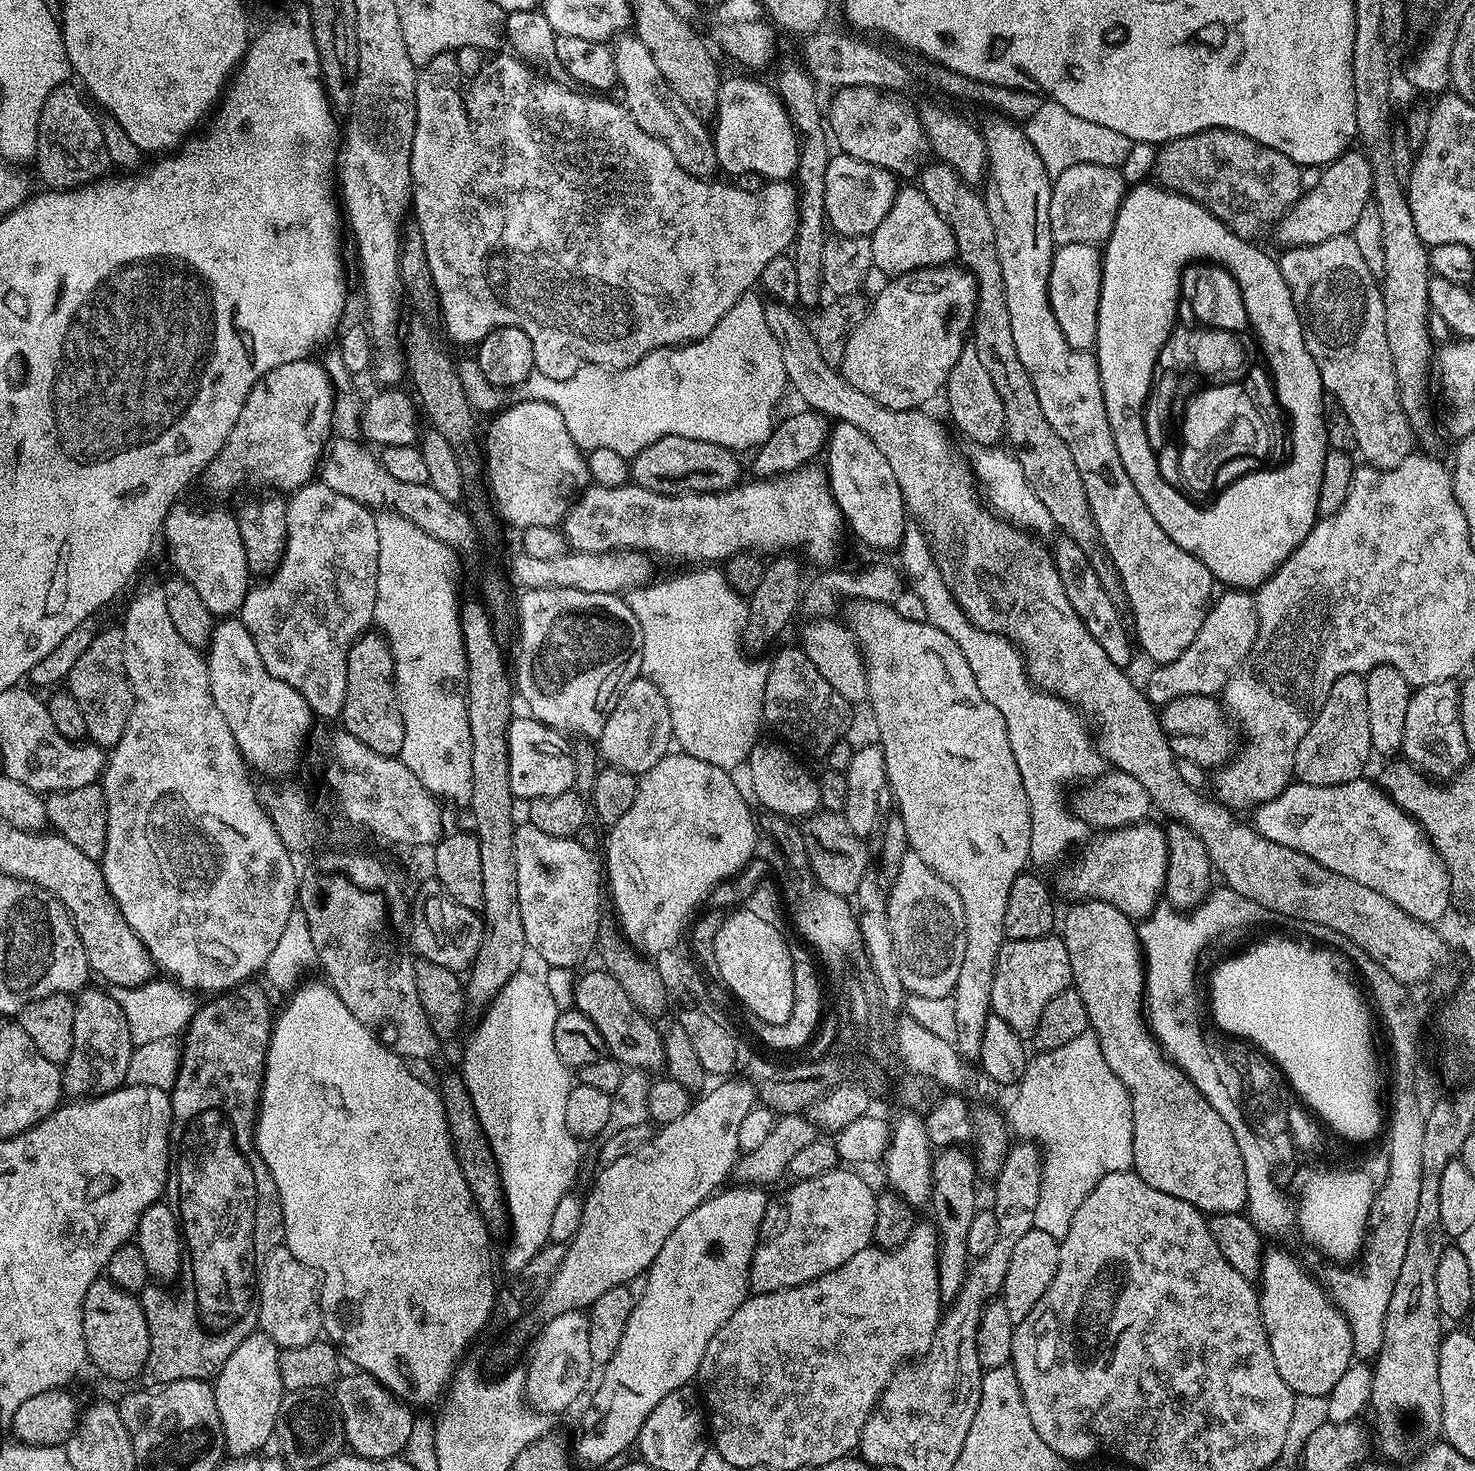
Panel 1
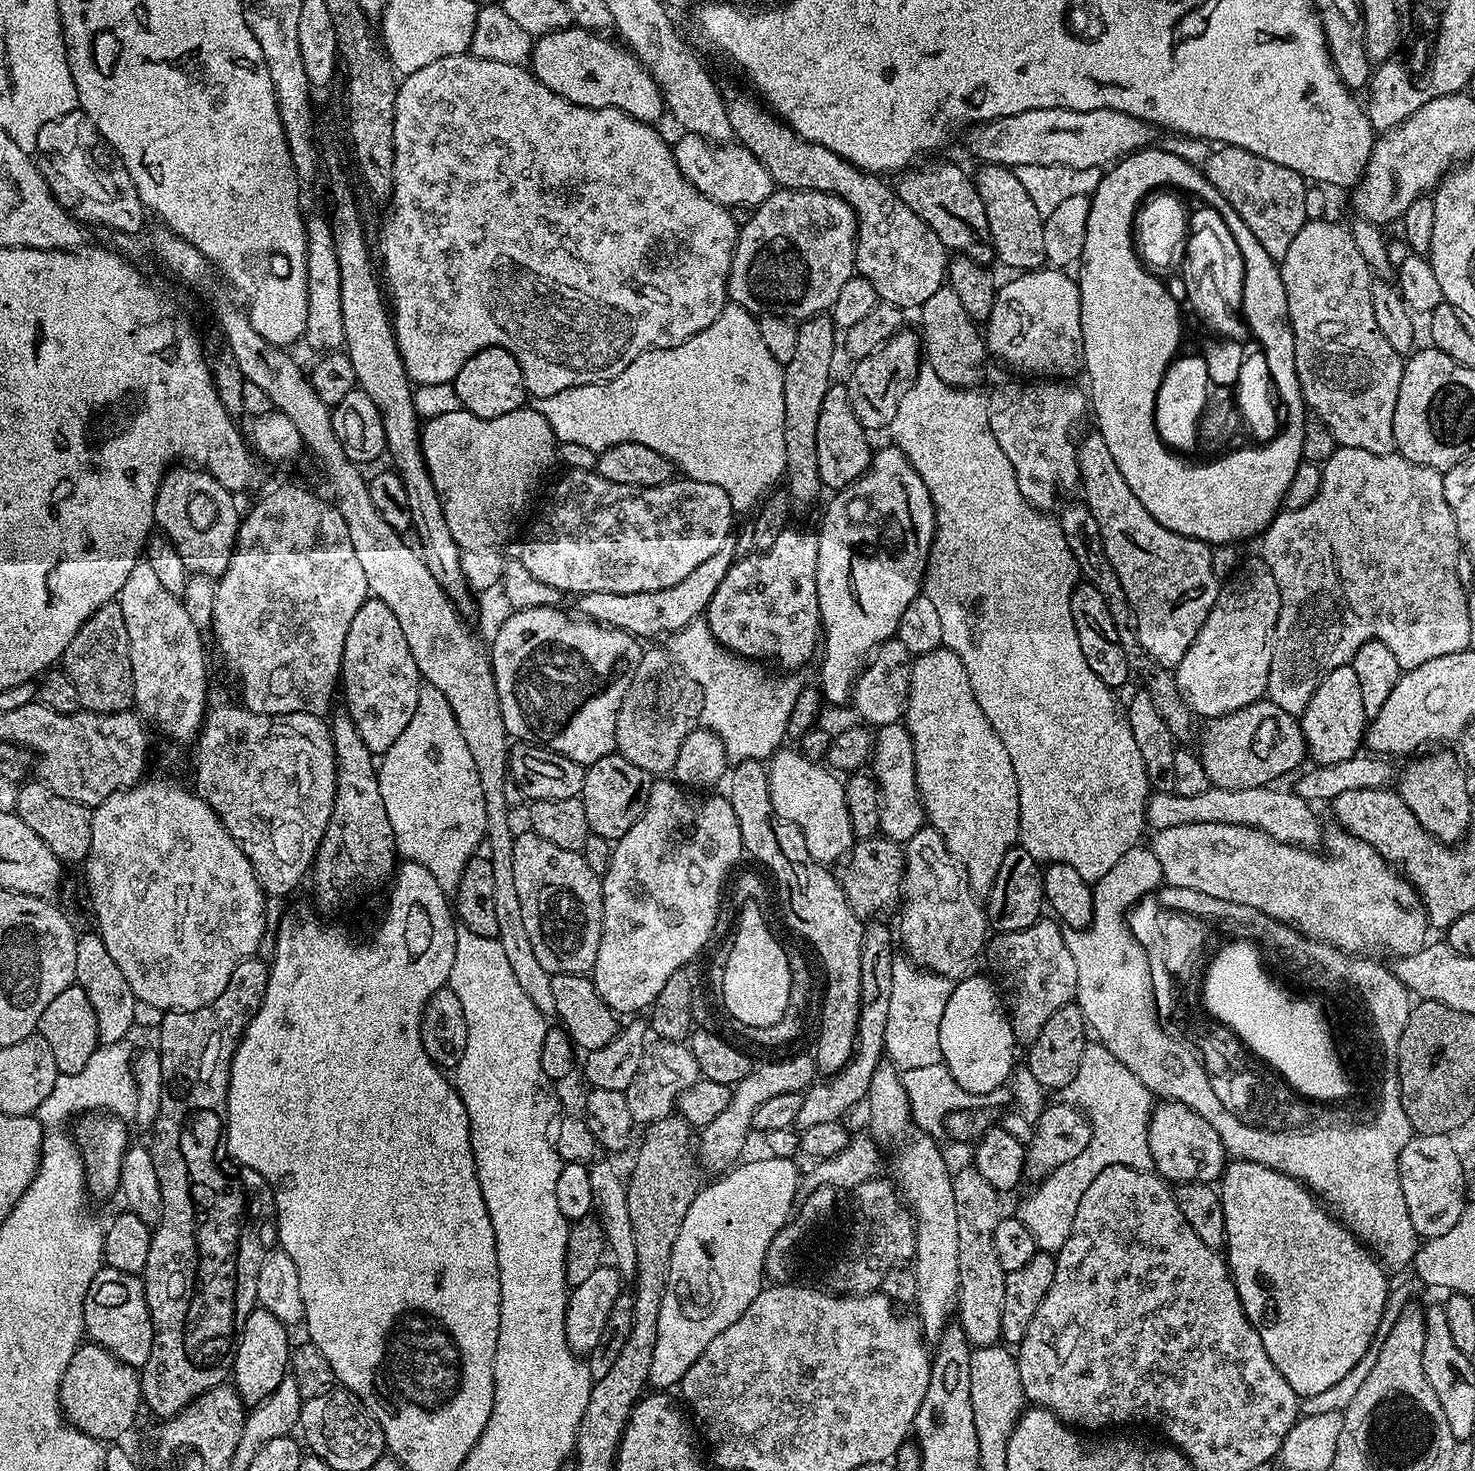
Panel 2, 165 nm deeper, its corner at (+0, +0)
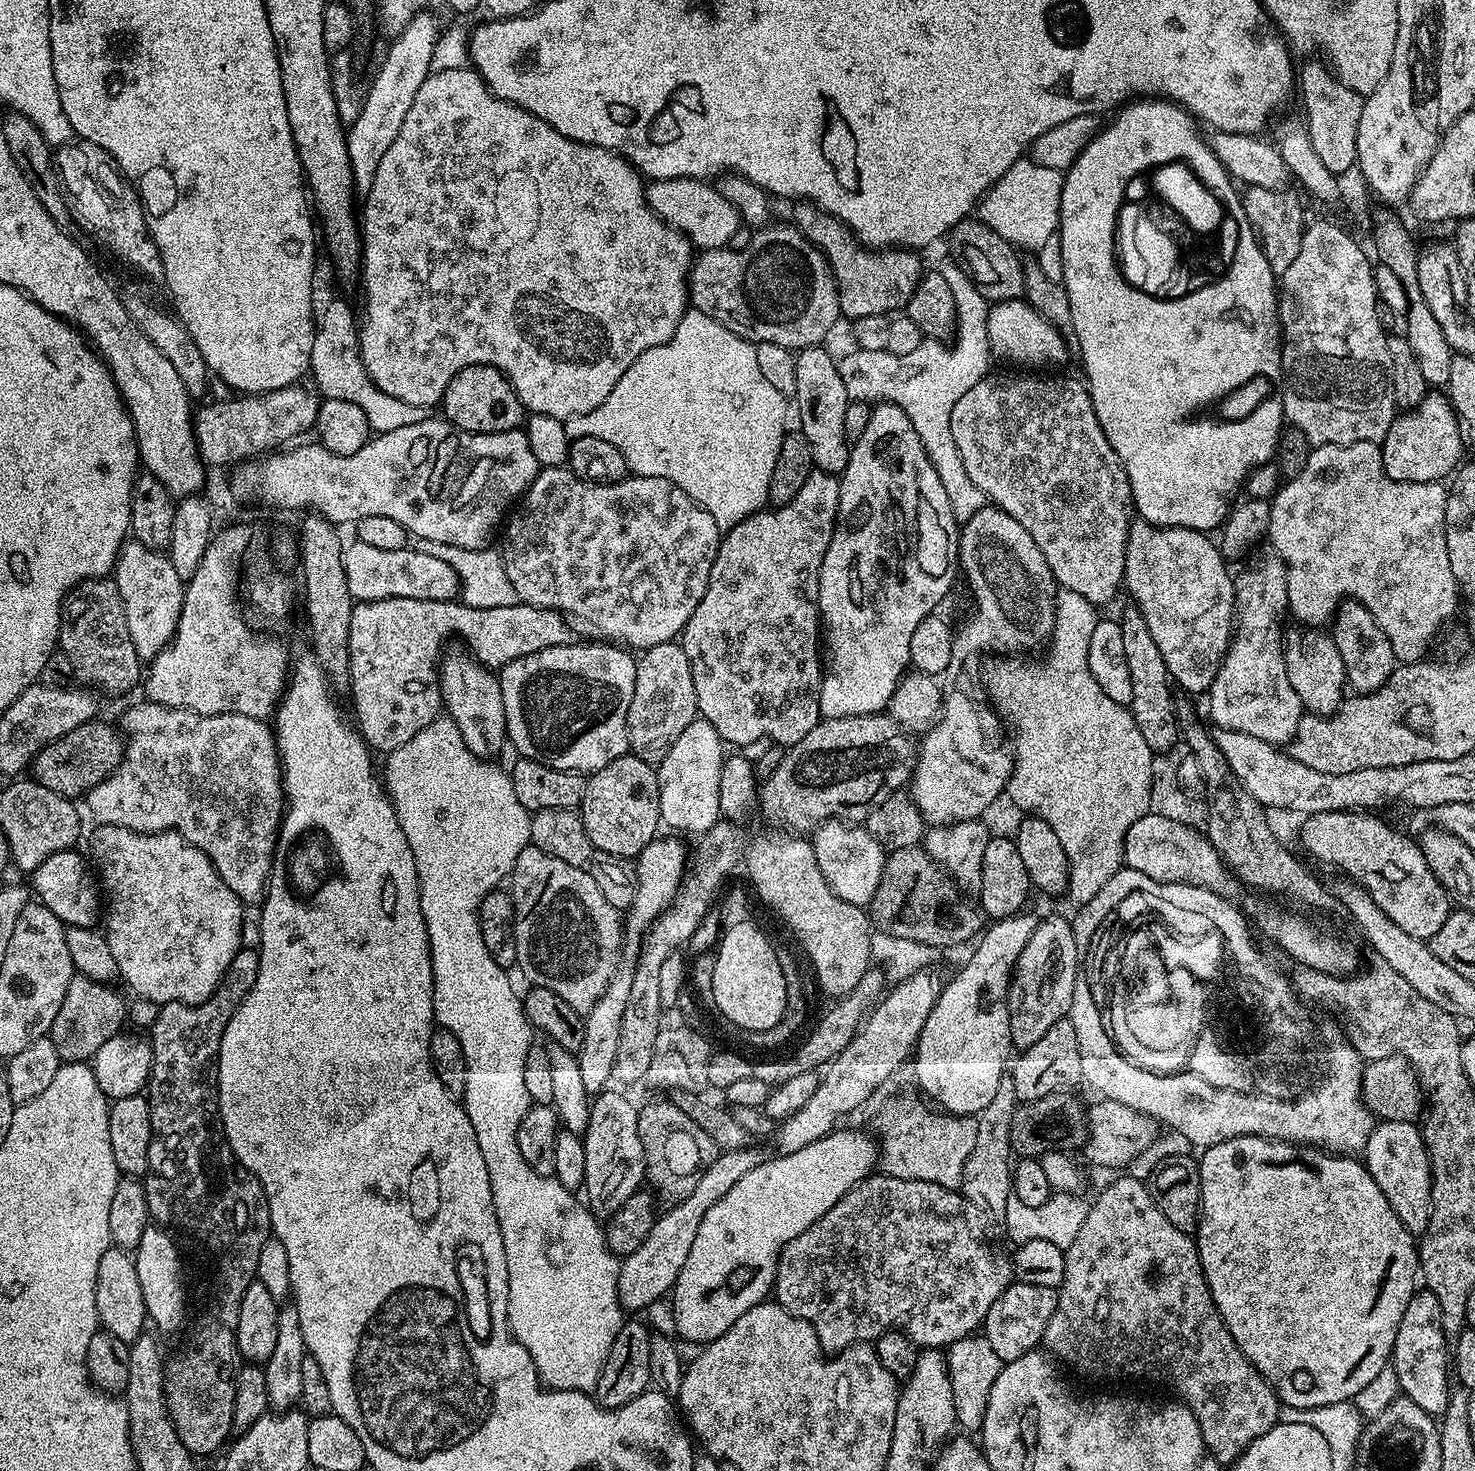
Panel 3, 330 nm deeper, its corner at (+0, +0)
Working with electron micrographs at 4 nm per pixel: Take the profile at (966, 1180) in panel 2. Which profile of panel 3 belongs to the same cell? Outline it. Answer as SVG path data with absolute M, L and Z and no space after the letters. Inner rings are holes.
M1005 1074L998 1082L998 1094L994 1094L994 1098L990 1098L987 1106L976 1116L978 1136L969 1158L966 1159L958 1191L963 1203L971 1211L973 1208L984 1216L1003 1218L1006 1214L1006 1202L1012 1197L1014 1153L1008 1139L1010 1138L1010 1122L1017 1107L1014 1078L1011 1074Z

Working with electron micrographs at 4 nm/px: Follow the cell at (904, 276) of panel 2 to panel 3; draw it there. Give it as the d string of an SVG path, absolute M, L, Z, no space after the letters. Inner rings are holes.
M800 202L793 208L796 209L791 219L795 227L828 260L836 280L841 317L853 322L867 315L888 316L907 309L908 300L914 294L922 275L920 260L916 257L919 255L915 251L865 248L846 224L816 204Z

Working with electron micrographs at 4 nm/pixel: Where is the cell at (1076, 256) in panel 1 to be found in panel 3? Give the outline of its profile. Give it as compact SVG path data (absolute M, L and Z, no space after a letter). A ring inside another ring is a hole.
M1023 298L993 303L988 310L988 333L993 357L997 361L1017 364L1020 370L1044 370L1047 364L1062 363L1070 352L1060 331Z

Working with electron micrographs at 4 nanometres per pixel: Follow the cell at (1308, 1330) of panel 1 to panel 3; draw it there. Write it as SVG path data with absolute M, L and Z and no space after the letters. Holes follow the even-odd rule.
M1235 1136L1226 1142L1218 1142L1214 1146L1203 1149L1198 1163L1200 1165L1200 1219L1196 1221L1194 1239L1208 1289L1218 1314L1224 1319L1226 1330L1230 1330L1234 1342L1242 1350L1244 1357L1254 1365L1258 1374L1262 1374L1265 1382L1274 1389L1276 1399L1280 1401L1281 1405L1290 1408L1317 1408L1318 1406L1330 1406L1334 1402L1352 1400L1358 1394L1358 1390L1362 1390L1362 1386L1366 1386L1367 1383L1372 1381L1383 1368L1389 1367L1394 1338L1398 1334L1398 1326L1402 1322L1402 1313L1406 1310L1406 1302L1410 1302L1412 1295L1418 1291L1418 1244L1413 1233L1408 1232L1406 1226L1402 1226L1398 1214L1394 1214L1390 1202L1386 1202L1386 1194L1382 1194L1382 1190L1378 1190L1378 1182L1374 1182L1374 1178L1370 1175L1368 1169L1359 1159L1348 1154L1333 1154L1323 1148L1292 1144L1289 1140L1270 1140L1267 1136Z

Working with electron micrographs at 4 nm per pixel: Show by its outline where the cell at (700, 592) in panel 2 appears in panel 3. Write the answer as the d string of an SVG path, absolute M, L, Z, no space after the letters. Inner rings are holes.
M382 598L380 601L359 601L353 603L350 614L350 674L352 690L350 699L356 707L354 723L360 735L373 753L387 754L406 746L418 730L426 730L442 712L440 698L440 673L438 661L442 656L440 644L451 636L461 636L477 660L487 668L505 668L514 658L546 650L550 646L573 643L572 628L564 613L549 608L530 606L523 602L512 606L497 606L489 609L475 609L474 606L446 601L418 601L415 598Z

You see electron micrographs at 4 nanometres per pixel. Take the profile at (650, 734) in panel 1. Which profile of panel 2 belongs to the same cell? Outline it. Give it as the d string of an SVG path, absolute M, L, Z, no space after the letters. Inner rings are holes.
M649 647L638 662L638 670L630 682L630 690L618 710L616 752L634 762L634 766L642 766L642 770L652 773L653 777L663 777L673 771L682 744L692 730L701 723L700 715L703 709L704 695L698 682L694 682L690 674L683 672L663 647L652 649Z

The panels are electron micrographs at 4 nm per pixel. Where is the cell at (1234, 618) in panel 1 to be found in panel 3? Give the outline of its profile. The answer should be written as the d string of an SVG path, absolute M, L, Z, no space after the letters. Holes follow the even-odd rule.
M1270 546L1257 547L1245 559L1244 565L1246 566L1242 572L1233 577L1235 617L1232 640L1228 645L1228 654L1224 656L1218 674L1206 693L1208 712L1213 720L1211 723L1217 729L1246 733L1275 746L1282 746L1291 743L1297 732L1298 722L1304 715L1301 698L1294 686L1290 686L1285 666L1282 616L1285 616L1288 607L1288 568L1281 556Z

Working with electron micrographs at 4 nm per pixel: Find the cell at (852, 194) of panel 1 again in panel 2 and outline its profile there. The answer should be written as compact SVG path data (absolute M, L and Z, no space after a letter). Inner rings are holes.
M780 188L770 194L761 204L755 205L752 217L748 221L743 221L736 237L736 253L732 255L730 262L730 274L728 275L728 298L731 303L745 308L747 312L759 318L762 316L783 316L784 319L793 322L801 322L814 319L831 313L832 307L838 299L838 294L842 291L842 286L846 285L848 279L854 275L856 266L856 215L841 196L832 196L829 192L803 192L793 188Z

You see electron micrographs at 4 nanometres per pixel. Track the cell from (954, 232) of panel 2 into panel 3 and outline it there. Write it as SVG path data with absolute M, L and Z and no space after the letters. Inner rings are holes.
M978 218L964 220L958 227L952 229L951 240L951 259L968 275L969 284L974 285L978 294L985 296L989 302L1018 300L1023 297L1024 260L1013 244L1003 240Z

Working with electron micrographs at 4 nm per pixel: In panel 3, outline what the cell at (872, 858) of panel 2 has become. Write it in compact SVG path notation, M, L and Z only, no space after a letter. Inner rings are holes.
M923 847L893 848L887 853L882 878L872 898L870 920L888 935L947 950L968 939L971 941L982 928L979 907L963 895L967 896L956 881L928 857Z

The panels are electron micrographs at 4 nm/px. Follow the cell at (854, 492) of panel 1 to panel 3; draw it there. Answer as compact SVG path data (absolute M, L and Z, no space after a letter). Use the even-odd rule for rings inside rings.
M823 346L802 348L795 353L798 386L794 397L794 408L800 411L798 431L810 446L812 463L819 471L842 474L848 465L850 441L846 438L846 406L849 404L842 374L838 374L838 362Z

